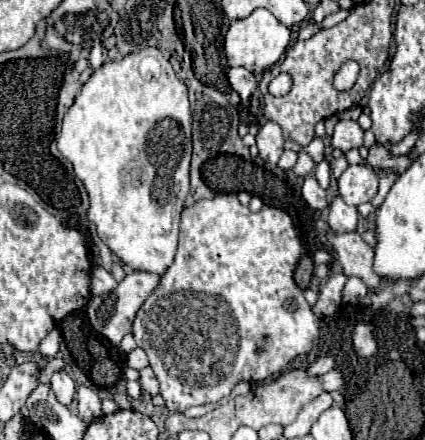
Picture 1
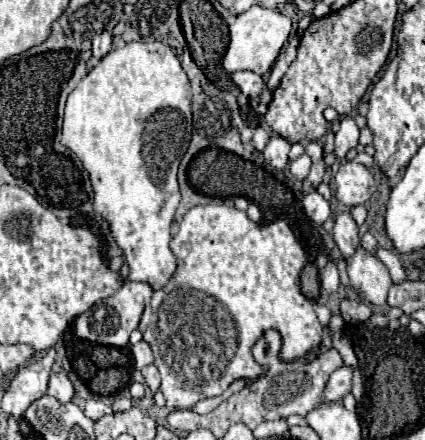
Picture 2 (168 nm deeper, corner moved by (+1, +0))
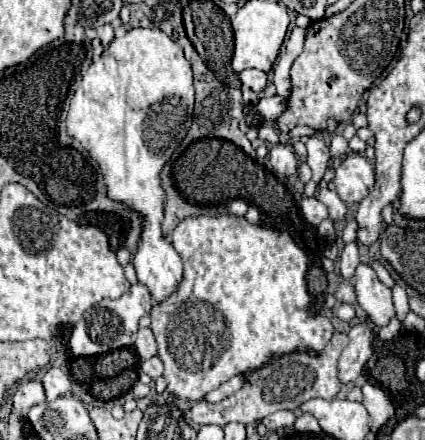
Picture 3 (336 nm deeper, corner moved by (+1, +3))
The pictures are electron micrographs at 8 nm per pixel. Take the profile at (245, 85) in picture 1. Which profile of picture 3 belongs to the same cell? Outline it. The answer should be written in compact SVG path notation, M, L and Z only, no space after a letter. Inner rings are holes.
M246 69L246 71L240 73L240 81L242 81L242 85L246 85L246 87L250 87L252 91L260 93L260 91L266 87L268 77L266 77L264 71L258 71L258 69Z

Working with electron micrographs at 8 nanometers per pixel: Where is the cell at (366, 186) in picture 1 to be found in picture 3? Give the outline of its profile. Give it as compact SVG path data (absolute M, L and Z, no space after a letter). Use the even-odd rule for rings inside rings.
M360 153L346 155L336 167L336 193L344 203L360 203L374 187L374 167Z

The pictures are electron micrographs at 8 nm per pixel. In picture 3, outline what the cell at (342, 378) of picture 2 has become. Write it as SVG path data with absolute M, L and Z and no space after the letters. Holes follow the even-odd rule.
M356 323L352 325L350 333L350 343L346 345L346 349L342 351L340 355L340 361L338 361L338 377L342 383L350 383L354 381L362 367L366 365L366 361L372 357L372 329L366 327L364 323Z

